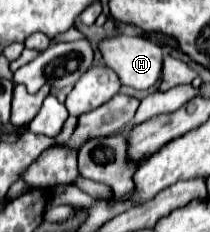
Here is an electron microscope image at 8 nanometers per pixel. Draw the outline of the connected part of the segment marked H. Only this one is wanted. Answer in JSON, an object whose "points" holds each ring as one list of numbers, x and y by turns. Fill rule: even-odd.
{"points":[[116,35,100,43,102,57,114,69,122,85,134,89,150,89,162,77,164,51,144,37]]}

